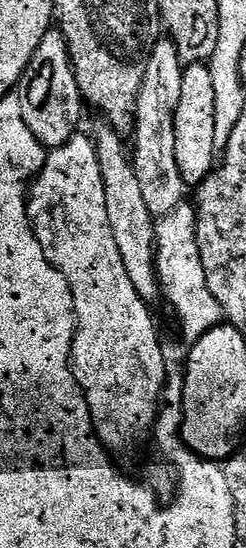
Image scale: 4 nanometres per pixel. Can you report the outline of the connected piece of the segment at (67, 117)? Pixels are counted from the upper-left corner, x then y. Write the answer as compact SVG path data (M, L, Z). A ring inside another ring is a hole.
M48 34L37 48L37 53L31 63L31 72L34 72L33 85L29 90L35 94L31 102L35 106L41 106L41 118L29 110L22 111L21 117L33 137L38 142L46 142L48 149L62 148L66 134L74 135L78 131L77 123L81 120L81 108L83 100L77 90L77 79L73 73L73 66L69 62L69 52L66 49L64 39L59 35Z

